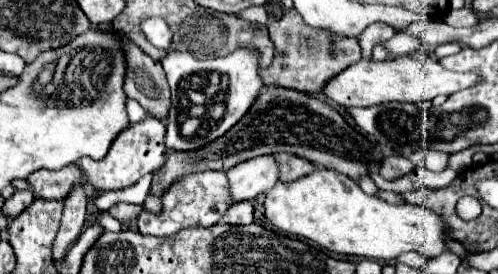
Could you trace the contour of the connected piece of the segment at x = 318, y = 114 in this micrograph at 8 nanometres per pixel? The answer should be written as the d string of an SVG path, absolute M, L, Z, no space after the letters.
M266 86L266 90L254 100L252 108L242 116L242 120L234 124L224 136L190 152L170 150L164 166L152 174L150 194L160 198L178 178L184 178L188 174L206 170L228 172L240 162L278 152L292 152L304 156L306 160L312 160L318 168L332 168L350 176L356 182L362 176L368 176L378 170L378 166L386 158L386 154L374 142L354 130L328 102L294 88Z

